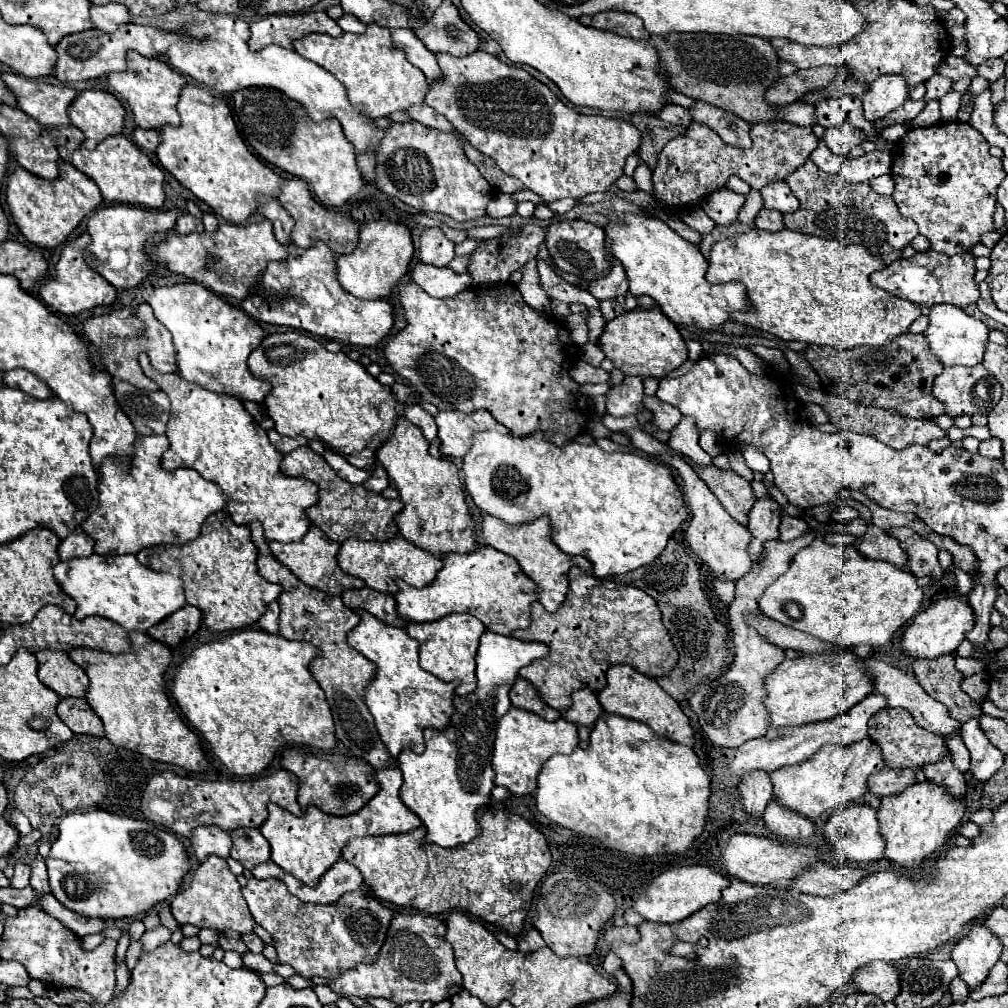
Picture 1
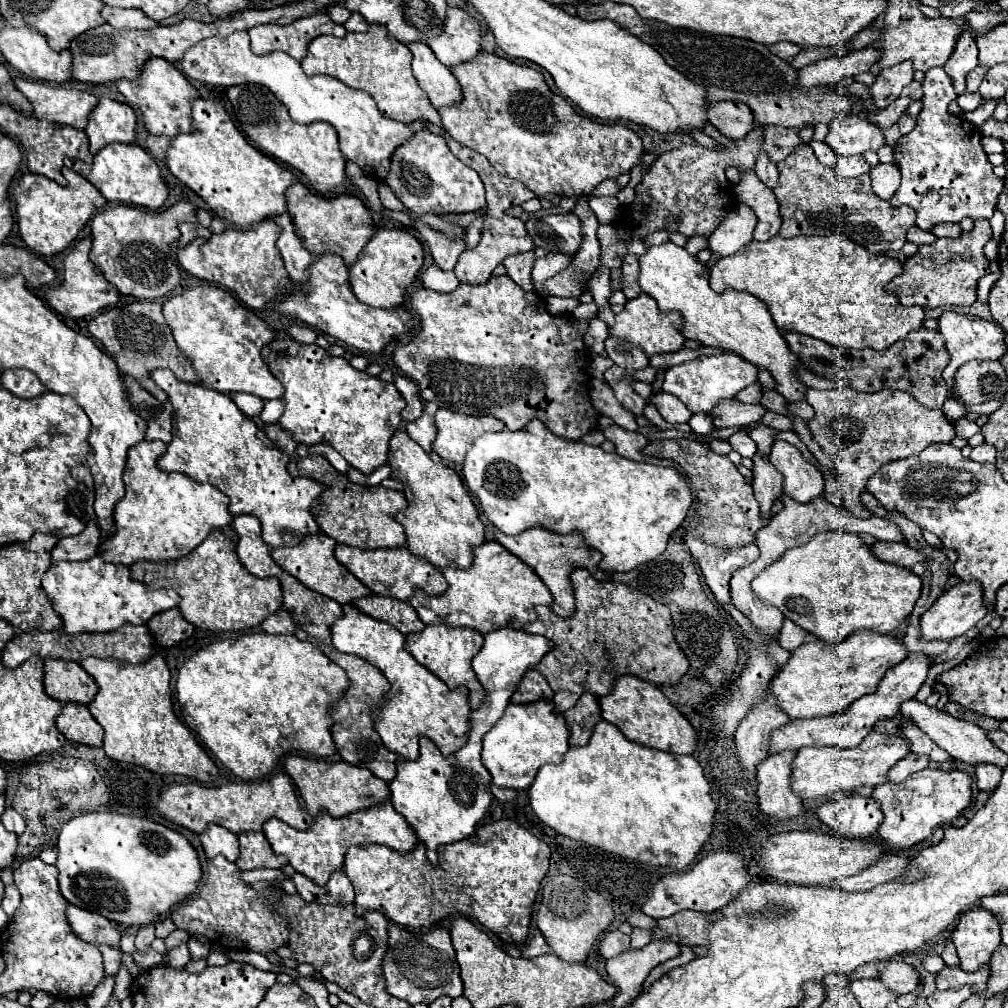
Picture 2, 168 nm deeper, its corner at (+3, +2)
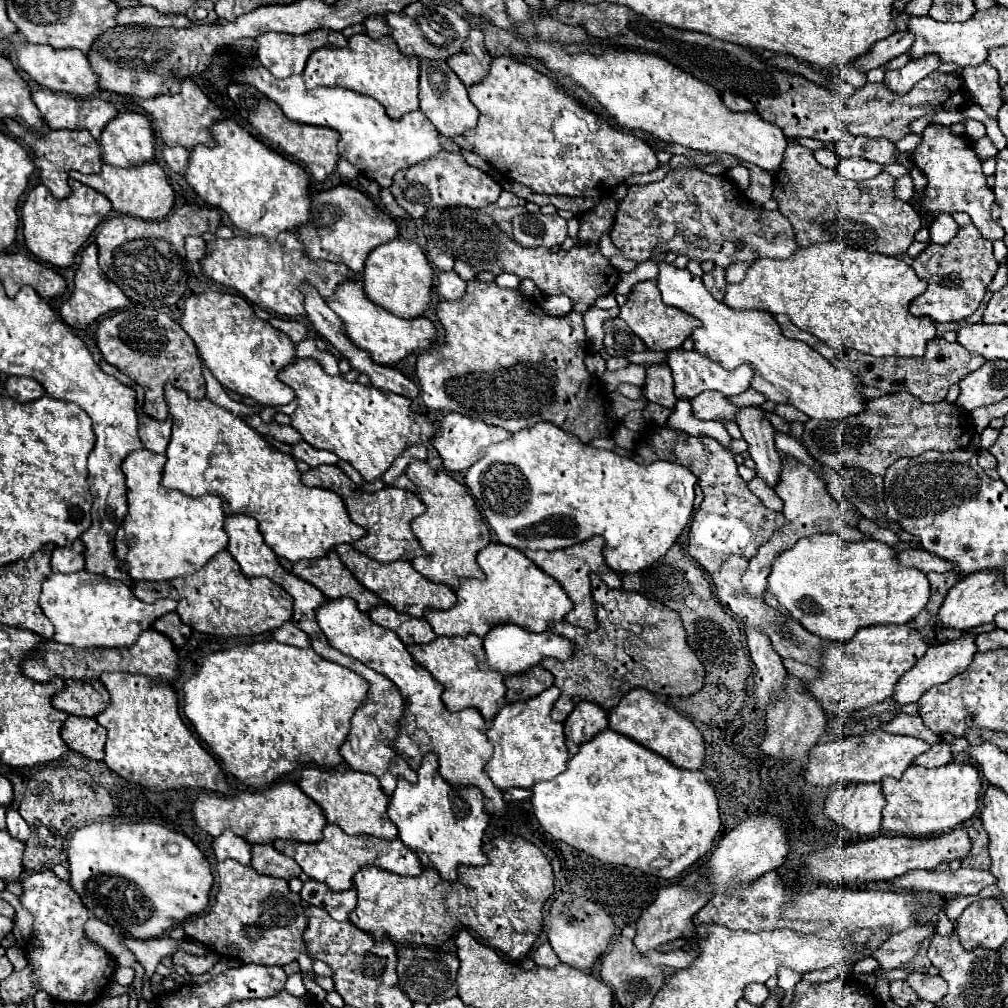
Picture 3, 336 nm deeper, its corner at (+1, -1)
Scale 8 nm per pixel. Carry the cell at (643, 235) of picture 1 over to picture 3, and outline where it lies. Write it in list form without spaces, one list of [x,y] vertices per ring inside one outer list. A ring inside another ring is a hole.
[[[668,262],[660,264],[656,282],[664,304],[678,306],[680,310],[702,320],[704,326],[692,332],[694,348],[710,358],[716,358],[730,370],[738,368],[740,364],[750,366],[756,376],[750,386],[766,400],[772,400],[774,404],[792,404],[808,418],[818,420],[846,420],[864,412],[866,398],[860,392],[860,378],[844,366],[832,366],[806,342],[786,338],[772,314],[762,310],[732,310],[726,304],[716,302],[704,288],[702,278],[694,278],[690,270],[674,268]]]

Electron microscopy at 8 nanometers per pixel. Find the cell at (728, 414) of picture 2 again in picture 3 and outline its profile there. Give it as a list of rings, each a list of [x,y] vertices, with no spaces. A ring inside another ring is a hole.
[[[700,392],[690,400],[694,416],[700,420],[734,420],[734,412],[738,410],[734,404],[728,404],[724,394],[720,392]]]

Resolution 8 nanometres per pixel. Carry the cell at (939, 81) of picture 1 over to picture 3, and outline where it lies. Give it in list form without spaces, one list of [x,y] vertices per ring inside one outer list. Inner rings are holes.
[[[930,124],[922,132],[922,142],[914,150],[914,164],[924,170],[928,178],[926,198],[922,200],[922,208],[930,212],[930,216],[938,216],[940,212],[966,212],[972,218],[972,224],[980,230],[980,234],[994,242],[1004,238],[1004,230],[992,222],[990,206],[994,202],[992,188],[986,186],[986,176],[982,174],[982,162],[976,158],[970,140],[952,134],[946,126]]]

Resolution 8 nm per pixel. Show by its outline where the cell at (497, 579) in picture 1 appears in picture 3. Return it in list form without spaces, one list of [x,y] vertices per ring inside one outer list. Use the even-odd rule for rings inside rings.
[[[488,544],[478,554],[478,562],[482,562],[486,580],[462,578],[456,590],[456,604],[450,610],[428,610],[424,614],[438,636],[476,634],[484,638],[490,628],[508,622],[526,630],[542,632],[552,622],[560,622],[574,606],[564,588],[516,548]]]

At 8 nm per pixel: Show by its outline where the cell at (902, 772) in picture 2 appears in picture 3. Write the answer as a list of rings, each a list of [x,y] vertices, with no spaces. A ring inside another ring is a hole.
[[[940,742],[936,746],[932,746],[928,752],[924,752],[918,762],[914,762],[916,766],[926,766],[926,768],[934,768],[934,766],[944,766],[948,762],[952,762],[952,746],[948,742]]]

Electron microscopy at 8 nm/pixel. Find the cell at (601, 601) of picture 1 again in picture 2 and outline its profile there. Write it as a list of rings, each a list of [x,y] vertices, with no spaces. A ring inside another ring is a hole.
[[[574,569],[572,575],[572,587],[576,595],[576,611],[572,617],[558,617],[554,615],[548,607],[536,605],[538,619],[532,623],[524,625],[526,633],[536,633],[548,637],[556,647],[550,651],[550,663],[536,665],[538,673],[544,673],[548,685],[554,691],[554,705],[558,713],[568,711],[584,691],[602,697],[610,693],[612,681],[620,675],[636,675],[644,681],[650,681],[654,685],[676,685],[682,675],[688,671],[688,659],[680,651],[680,647],[674,641],[674,629],[672,629],[672,619],[670,619],[670,609],[666,605],[654,601],[652,597],[630,589],[622,583],[600,583],[596,581],[586,569]]]

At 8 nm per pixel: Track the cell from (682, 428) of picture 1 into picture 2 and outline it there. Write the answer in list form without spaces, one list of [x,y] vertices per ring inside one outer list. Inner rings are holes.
[[[656,393],[650,397],[650,403],[656,405],[656,409],[660,411],[660,415],[672,423],[672,425],[678,425],[678,423],[688,423],[690,417],[692,417],[692,411],[674,395],[666,395],[666,393]]]

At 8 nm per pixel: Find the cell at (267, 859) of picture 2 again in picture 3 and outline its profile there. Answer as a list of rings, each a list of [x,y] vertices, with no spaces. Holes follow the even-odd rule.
[[[256,844],[252,846],[252,866],[254,870],[274,876],[274,878],[296,878],[302,874],[302,868],[296,864],[296,860],[282,856],[278,850],[274,850],[272,844]]]

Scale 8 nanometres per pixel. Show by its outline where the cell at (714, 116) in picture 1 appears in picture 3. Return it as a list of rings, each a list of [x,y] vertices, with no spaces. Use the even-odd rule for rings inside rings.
[[[726,92],[726,94],[722,94],[722,98],[724,98],[724,104],[726,104],[730,110],[734,110],[734,112],[754,110],[754,104],[752,104],[748,98],[744,98],[744,96],[736,96],[736,94]]]

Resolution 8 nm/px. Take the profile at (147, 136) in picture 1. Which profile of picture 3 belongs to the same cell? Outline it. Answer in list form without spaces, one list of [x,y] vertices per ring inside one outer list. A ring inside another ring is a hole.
[[[174,146],[174,148],[164,148],[164,160],[166,160],[166,164],[174,170],[174,172],[178,172],[178,174],[182,174],[184,170],[186,170],[186,166],[188,166],[188,150],[186,148],[182,148],[182,146]]]

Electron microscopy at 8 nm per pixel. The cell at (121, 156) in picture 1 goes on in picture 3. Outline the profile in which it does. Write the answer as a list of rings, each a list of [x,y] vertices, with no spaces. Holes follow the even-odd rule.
[[[148,162],[138,168],[114,168],[110,164],[104,164],[98,174],[86,176],[80,172],[70,172],[70,178],[104,194],[112,202],[116,212],[142,220],[164,220],[174,206],[174,190],[166,178],[166,172],[156,162]]]

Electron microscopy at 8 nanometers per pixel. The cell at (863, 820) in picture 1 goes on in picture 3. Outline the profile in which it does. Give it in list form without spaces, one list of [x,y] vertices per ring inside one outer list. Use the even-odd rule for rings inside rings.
[[[880,782],[836,788],[826,800],[824,812],[856,834],[878,834],[886,800]]]

